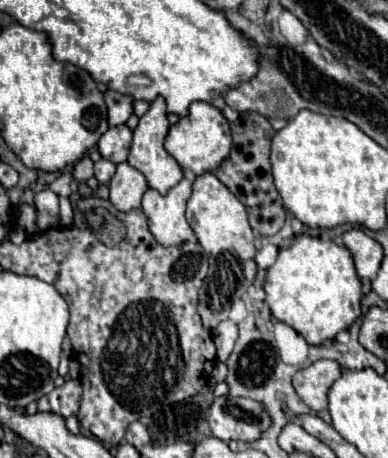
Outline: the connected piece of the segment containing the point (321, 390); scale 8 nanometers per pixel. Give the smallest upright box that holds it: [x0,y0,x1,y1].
[293,359,343,411]

